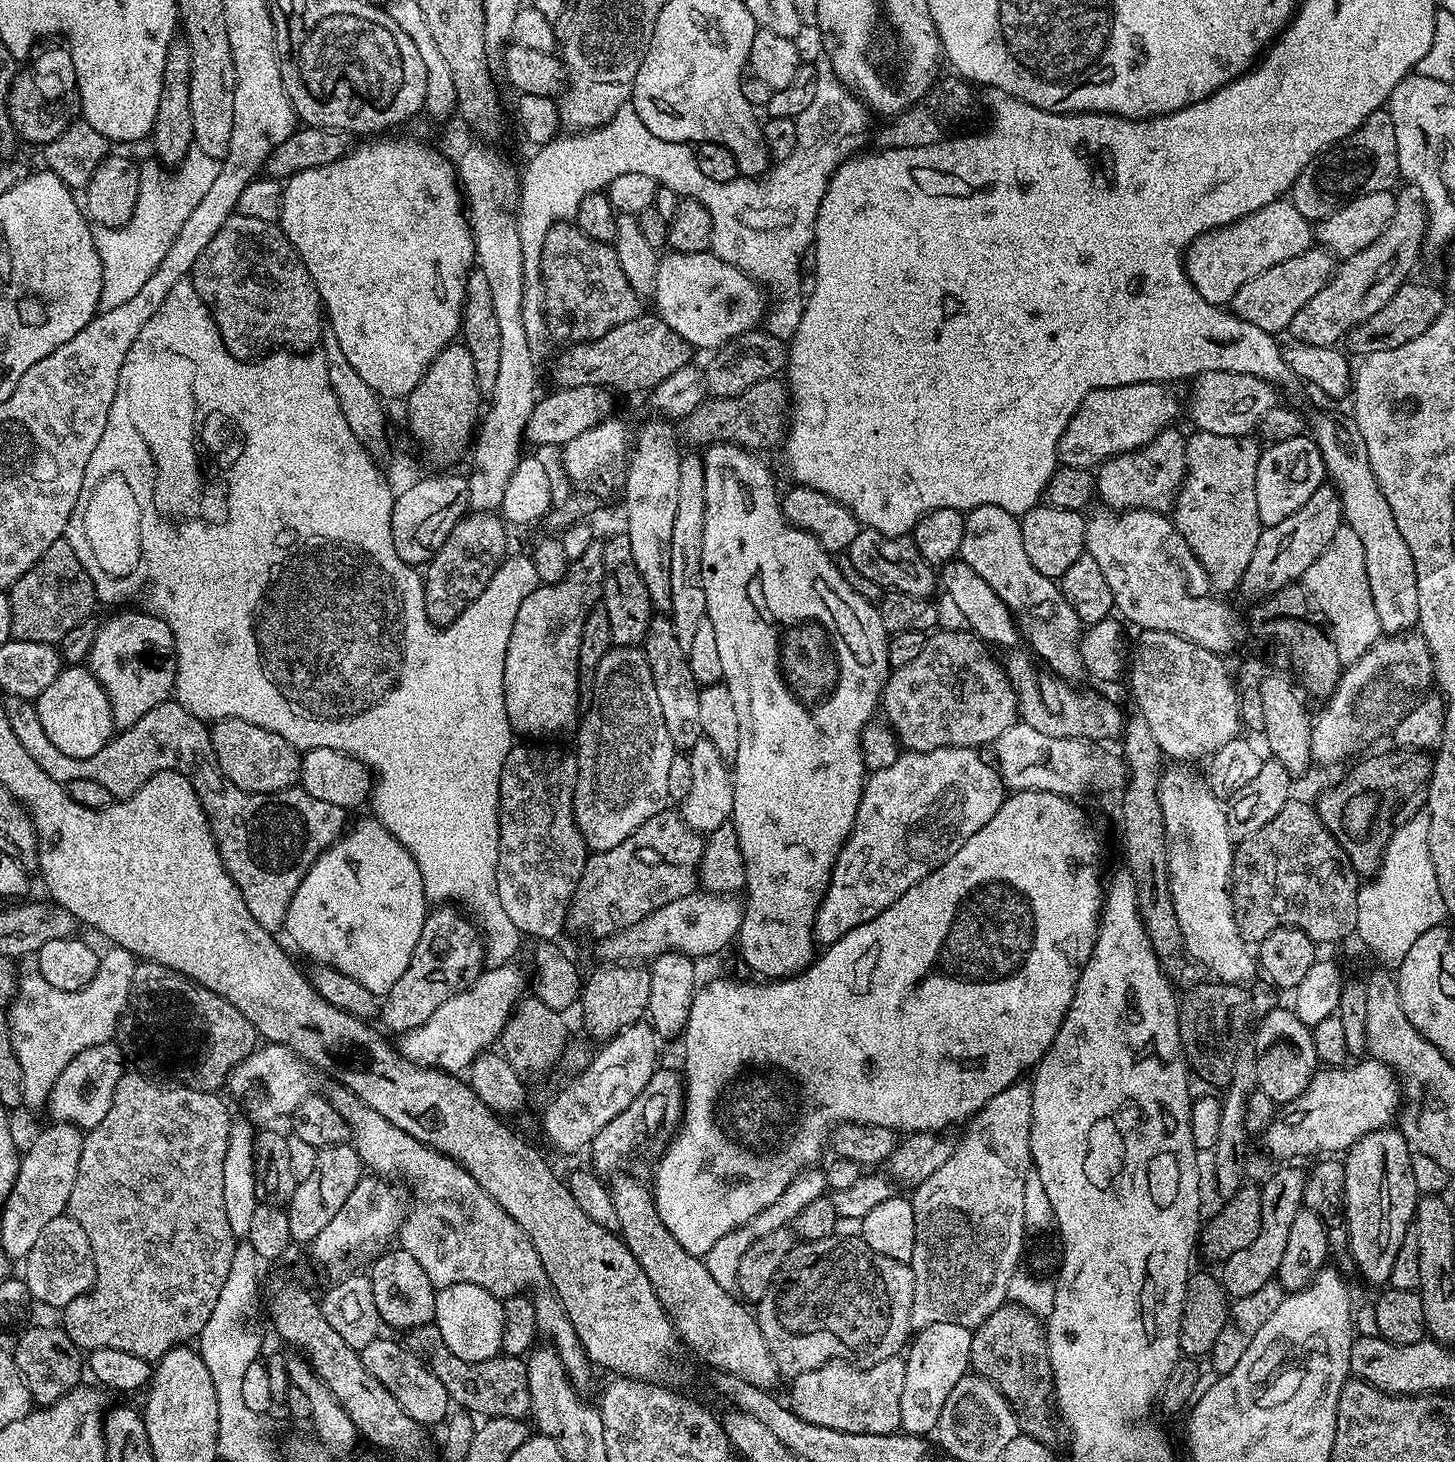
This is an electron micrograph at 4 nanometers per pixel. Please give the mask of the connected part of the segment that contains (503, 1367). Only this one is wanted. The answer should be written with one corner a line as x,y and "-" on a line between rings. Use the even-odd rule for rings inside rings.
434,1324
411,1329
405,1336
405,1347
431,1370
442,1386
446,1386
448,1399
457,1409
464,1409
480,1418
509,1416
515,1420
531,1413
527,1366
521,1357
501,1354
486,1362
466,1362
455,1356
446,1342
442,1342
442,1334

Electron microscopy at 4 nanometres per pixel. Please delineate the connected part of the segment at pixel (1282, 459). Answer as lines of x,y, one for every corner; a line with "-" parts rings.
1311,435
1286,438
1286,442
1268,444
1258,458
1256,493
1258,494
1258,518
1261,525
1277,524
1282,518
1290,518
1320,484
1325,483
1326,473
1320,451

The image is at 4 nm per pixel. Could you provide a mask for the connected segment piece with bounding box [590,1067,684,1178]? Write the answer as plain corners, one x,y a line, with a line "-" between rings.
663,1068
652,1073
642,1094
638,1094
638,1098
634,1098
634,1102
630,1102
630,1106
626,1106
622,1114
610,1118
610,1122
606,1122
606,1126
598,1130
590,1145
590,1164
597,1173
647,1177
650,1169
660,1159
661,1152
667,1148
674,1132
673,1125
668,1125
668,1120
675,1121
684,1115
684,1085
679,1071
671,1072
670,1069

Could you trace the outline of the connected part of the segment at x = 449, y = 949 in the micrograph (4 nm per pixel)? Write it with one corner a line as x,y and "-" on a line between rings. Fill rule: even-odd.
433,907
424,919
422,938
418,938
418,946
414,946
410,966
406,966
402,978
382,997
379,1023
384,1023
395,1034
422,1026
446,998
470,987
485,968
486,949
479,927
459,907

